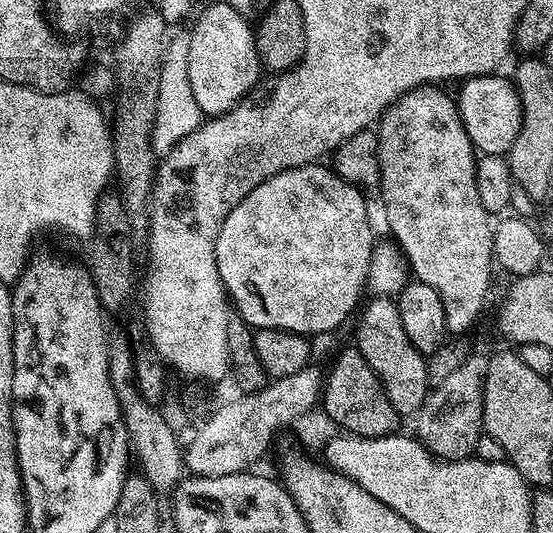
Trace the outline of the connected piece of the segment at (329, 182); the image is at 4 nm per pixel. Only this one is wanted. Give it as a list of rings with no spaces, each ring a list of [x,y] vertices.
[[[307,163],[267,177],[263,185],[251,189],[251,193],[227,213],[227,221],[223,221],[219,229],[215,261],[221,284],[232,306],[254,329],[283,329],[314,337],[335,330],[362,302],[361,293],[366,290],[365,278],[375,246],[369,211],[365,208],[367,199],[340,179],[336,171],[321,166]]]

